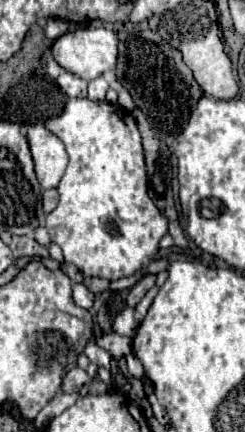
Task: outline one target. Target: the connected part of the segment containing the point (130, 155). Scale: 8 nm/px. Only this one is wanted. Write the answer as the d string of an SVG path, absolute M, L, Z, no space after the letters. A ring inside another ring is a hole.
M73 98L63 108L61 116L47 122L47 128L63 140L69 154L69 166L57 188L61 194L59 204L45 218L51 240L61 246L65 260L79 266L85 278L119 280L145 270L155 260L159 240L167 234L169 222L147 194L145 158L135 118L119 104L113 106L109 102Z

